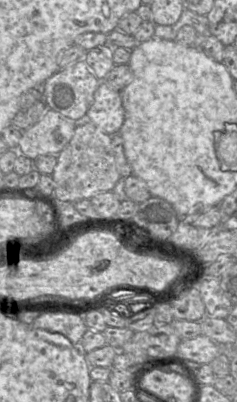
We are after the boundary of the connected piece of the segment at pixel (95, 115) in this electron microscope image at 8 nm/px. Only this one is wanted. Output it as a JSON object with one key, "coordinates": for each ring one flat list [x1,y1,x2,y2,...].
{"coordinates":[[101,81,85,120,112,136,119,133,124,118,121,92,112,88,106,81]]}

